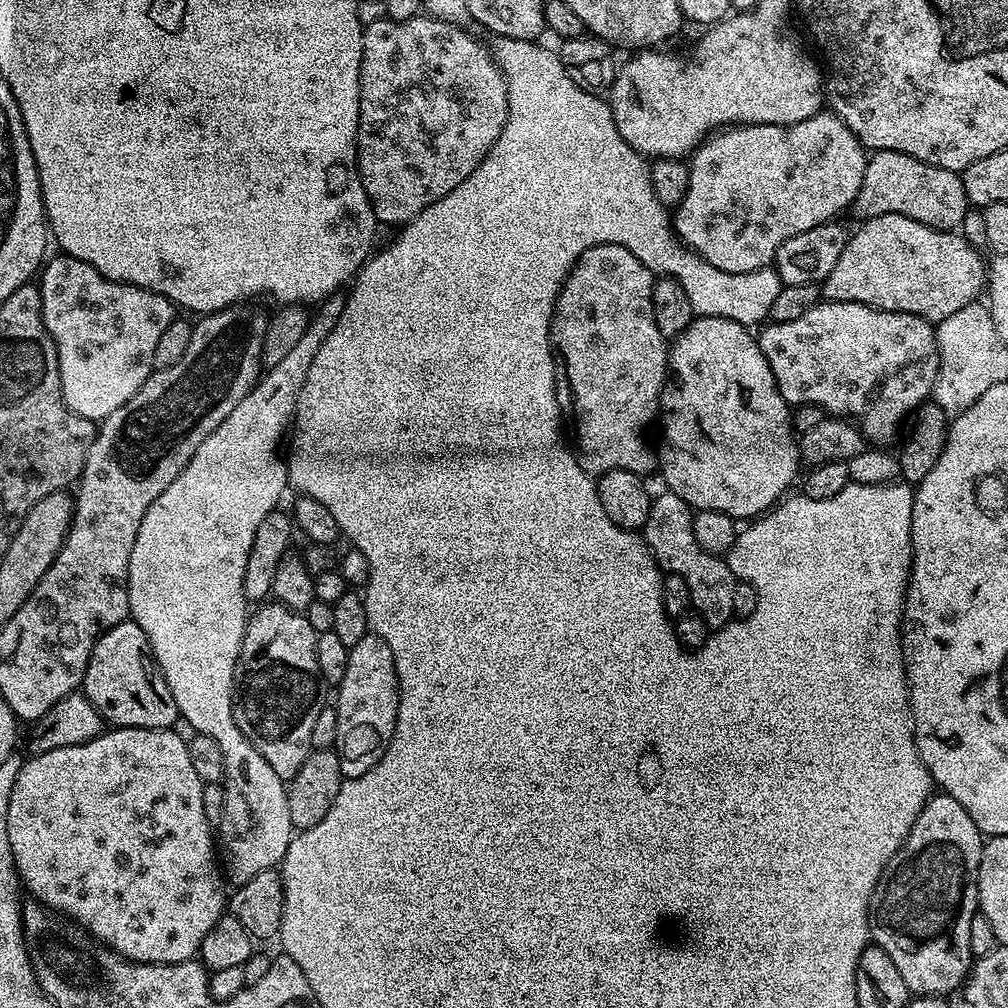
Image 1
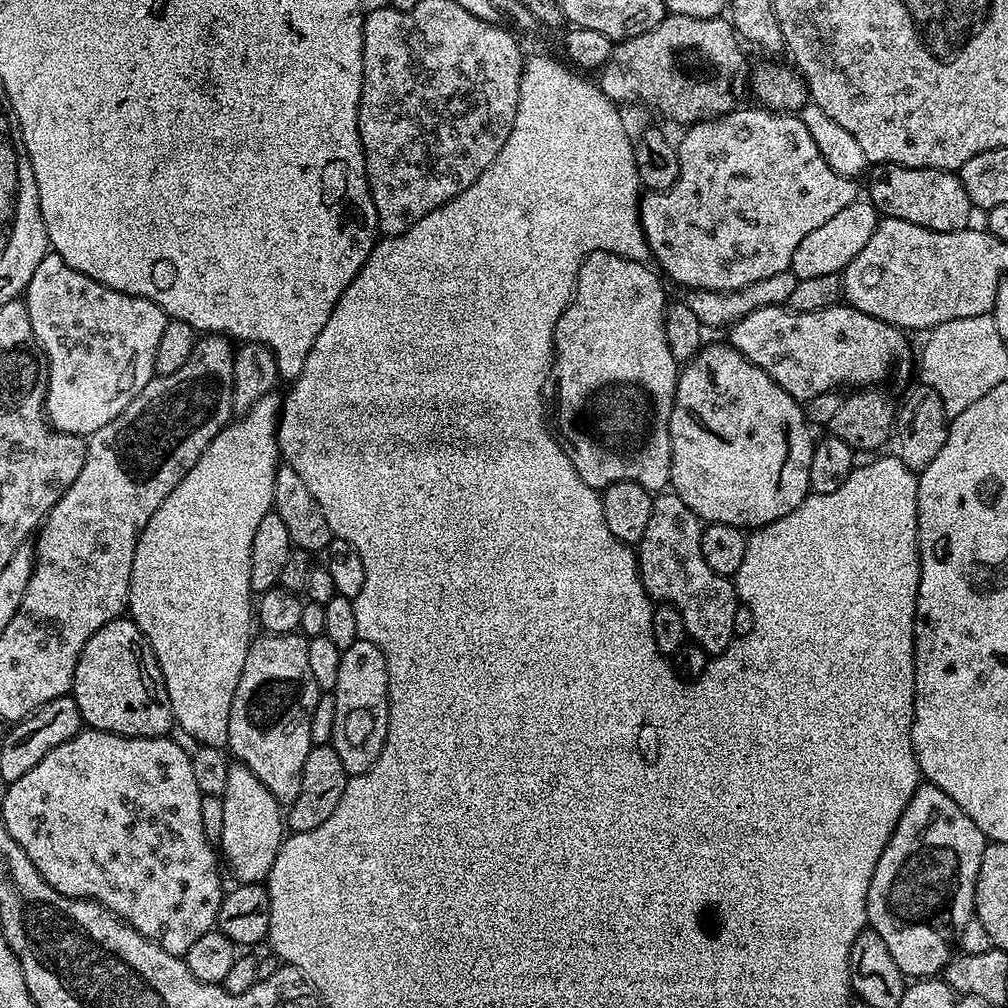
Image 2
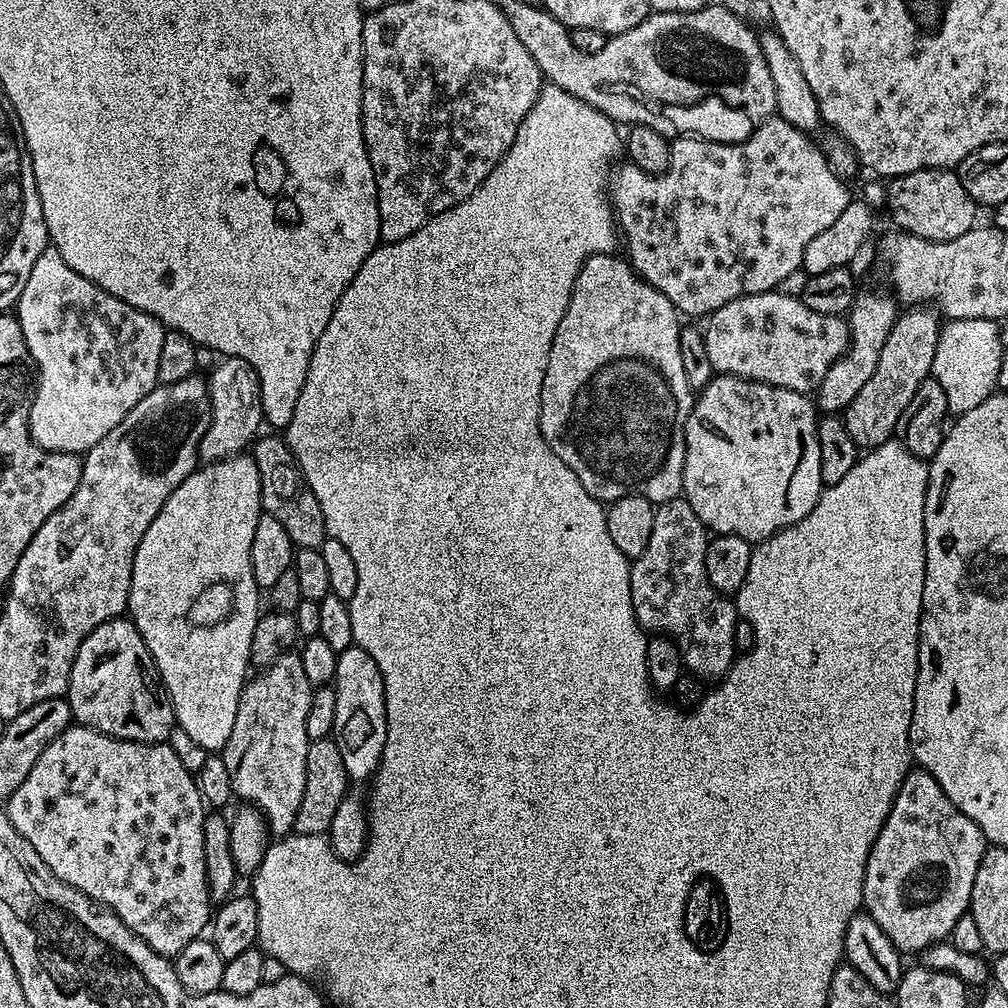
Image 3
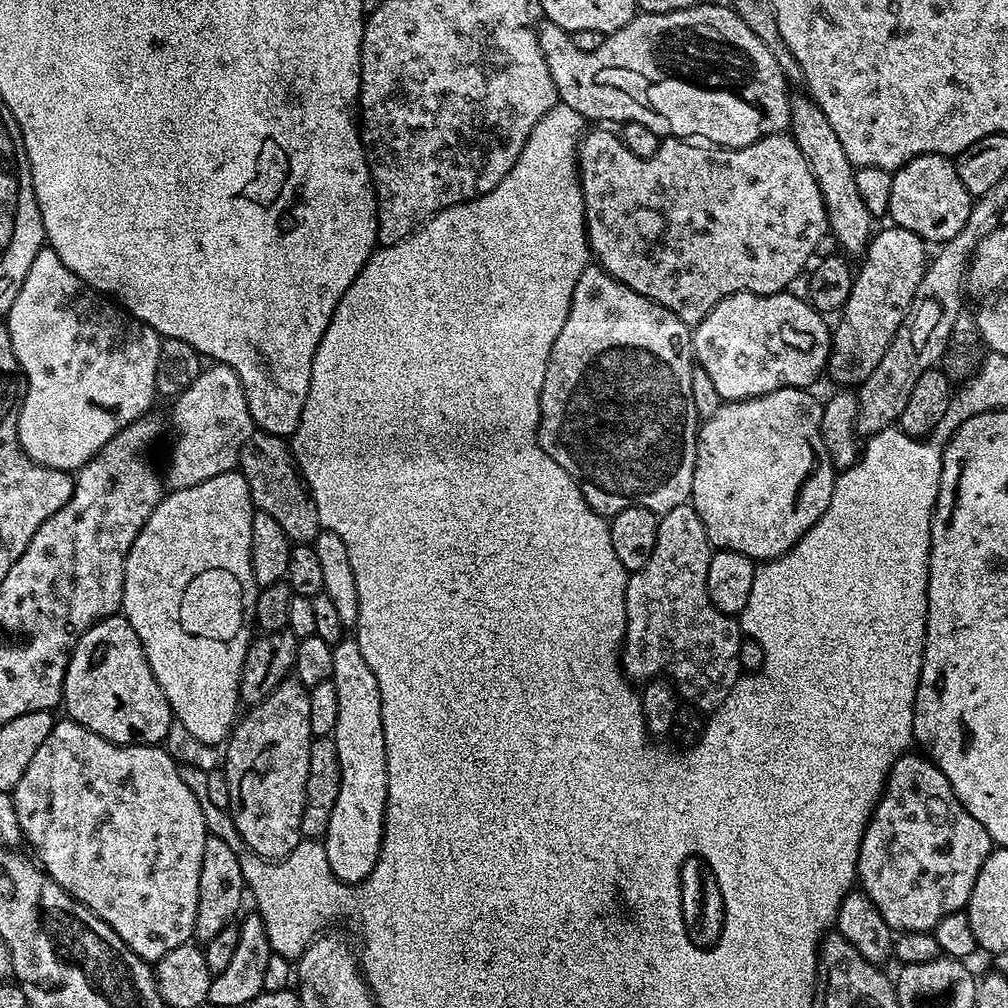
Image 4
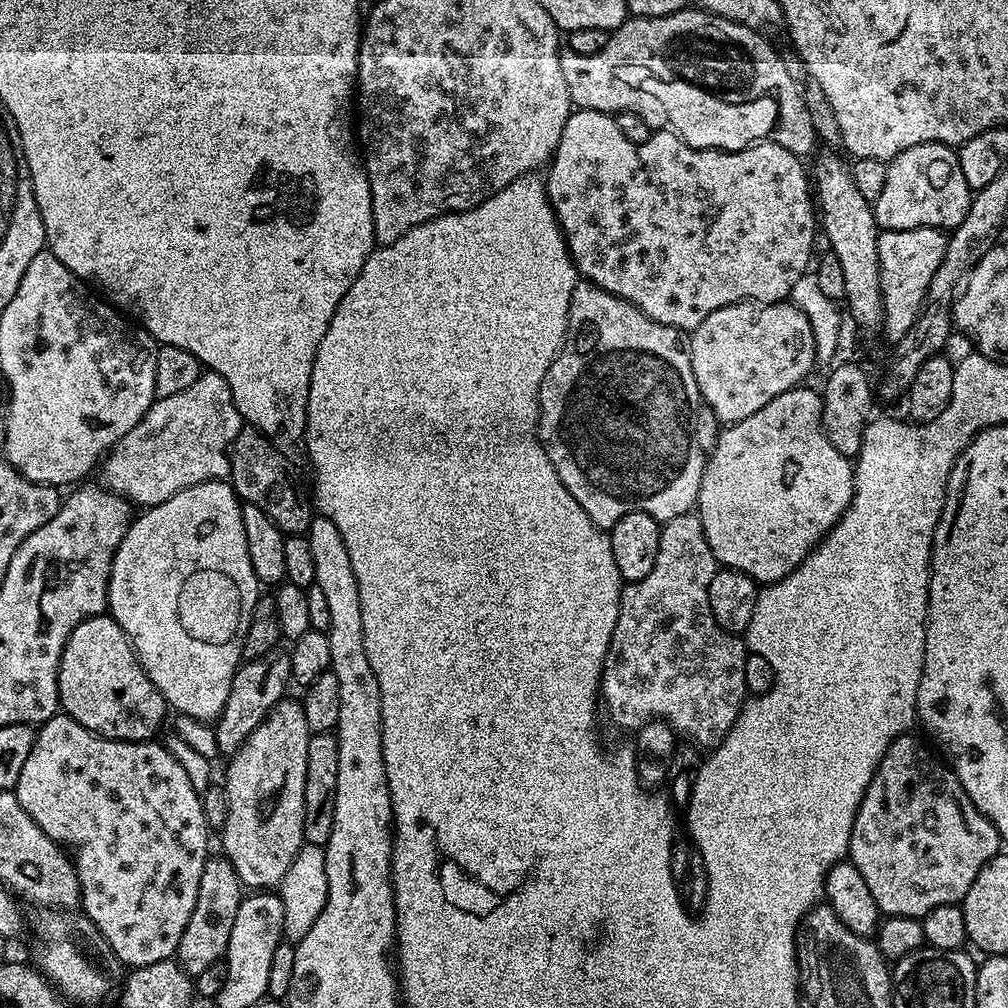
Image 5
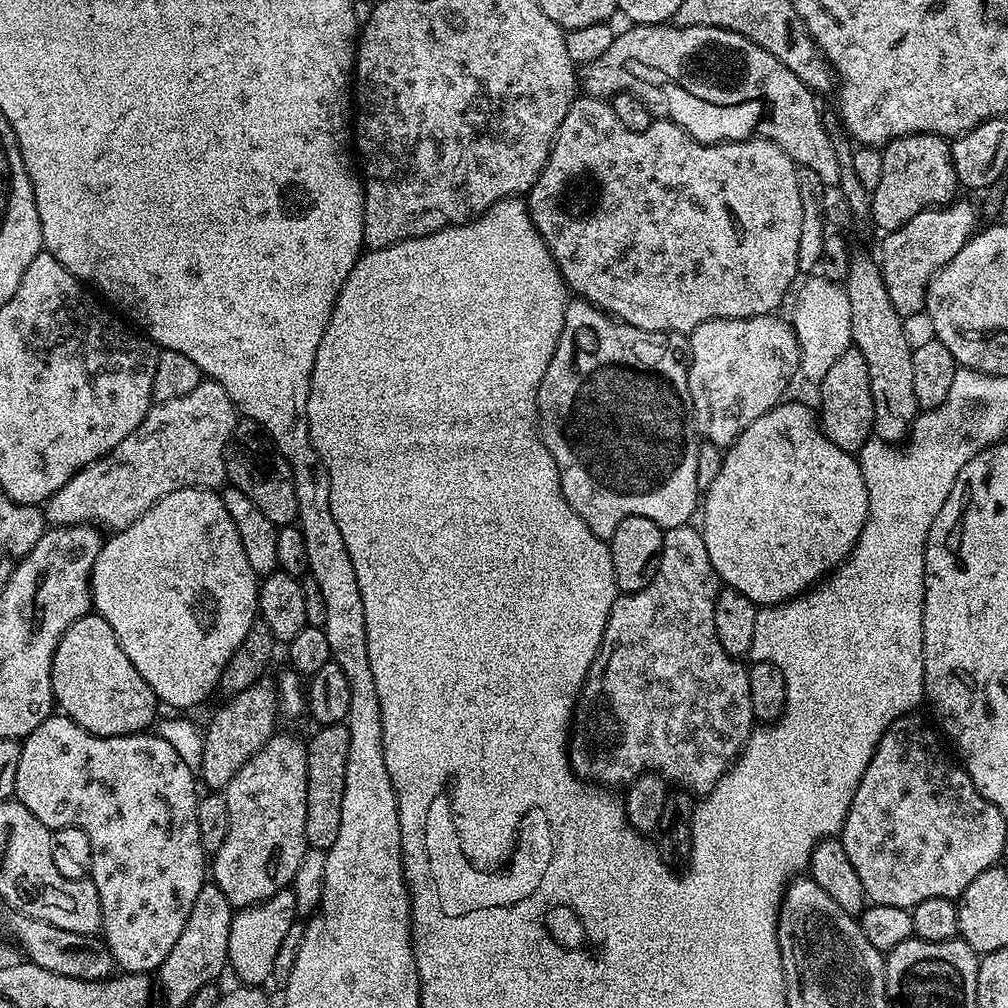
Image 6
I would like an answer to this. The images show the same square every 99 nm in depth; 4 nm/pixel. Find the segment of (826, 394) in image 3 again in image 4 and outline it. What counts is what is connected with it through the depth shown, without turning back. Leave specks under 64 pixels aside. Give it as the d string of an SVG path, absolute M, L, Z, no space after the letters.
M887 227L881 232L879 229L869 240L866 255L859 261L860 268L858 264L854 272L850 298L839 313L840 321L834 324L832 352L828 355L826 376L829 376L836 386L859 386L866 382L866 378L870 378L870 374L874 374L874 366L882 362L882 354L886 354L886 346L890 346L894 334L898 334L916 297L918 282L922 282L924 270L930 263L930 252L927 252L929 249L921 236L905 228Z

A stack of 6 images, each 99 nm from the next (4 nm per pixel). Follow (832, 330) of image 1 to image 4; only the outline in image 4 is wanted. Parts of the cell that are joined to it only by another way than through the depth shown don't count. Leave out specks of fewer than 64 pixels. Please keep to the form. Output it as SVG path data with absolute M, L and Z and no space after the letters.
M787 290L783 292L775 292L769 296L759 296L753 292L739 292L738 294L730 294L726 298L722 298L722 302L718 302L714 306L714 310L710 310L706 314L706 318L701 324L695 325L692 333L692 351L694 353L695 363L702 369L706 370L706 374L710 374L710 379L713 380L714 386L718 389L721 401L729 400L749 400L755 396L762 394L770 394L771 392L782 392L793 388L811 389L812 383L828 367L828 355L832 352L832 332L830 324L827 324L825 317L817 312L807 299L802 297L794 297Z

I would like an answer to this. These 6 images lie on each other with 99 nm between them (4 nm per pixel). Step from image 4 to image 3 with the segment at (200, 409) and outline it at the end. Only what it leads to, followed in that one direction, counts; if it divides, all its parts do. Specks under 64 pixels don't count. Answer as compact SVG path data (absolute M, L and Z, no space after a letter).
M225 356L208 381L208 404L212 408L210 426L200 443L199 459L204 462L239 456L257 439L264 424L260 405L260 383L254 370L242 358Z

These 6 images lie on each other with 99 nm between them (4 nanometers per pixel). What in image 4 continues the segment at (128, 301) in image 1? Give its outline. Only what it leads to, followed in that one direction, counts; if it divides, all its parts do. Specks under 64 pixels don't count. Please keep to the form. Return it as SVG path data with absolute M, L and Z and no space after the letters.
M45 246L38 250L38 254L34 254L34 263L30 265L30 271L26 274L26 282L22 282L22 290L18 290L14 302L8 307L6 323L10 330L10 342L14 346L14 354L18 358L20 369L24 371L26 381L24 401L18 418L18 438L22 450L35 464L75 473L83 468L86 462L93 460L102 450L102 446L110 442L110 438L117 436L127 424L132 424L145 415L151 409L148 407L151 406L152 399L157 399L156 371L158 370L158 350L162 339L160 333L154 331L149 324L143 324L131 312L117 306L109 297L97 292L95 288L88 287L86 282L82 282L82 278L78 278L78 274L74 274L74 270L66 266L66 262L62 262L62 258L58 258L53 248Z

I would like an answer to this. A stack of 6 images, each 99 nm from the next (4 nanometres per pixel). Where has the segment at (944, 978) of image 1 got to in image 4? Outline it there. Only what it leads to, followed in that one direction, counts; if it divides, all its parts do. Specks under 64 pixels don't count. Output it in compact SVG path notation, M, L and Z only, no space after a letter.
M905 754L898 757L892 769L888 771L884 793L880 796L880 801L876 803L876 809L872 811L871 818L868 819L856 863L859 887L868 895L870 902L874 902L874 906L878 906L878 914L882 914L882 918L886 918L889 928L897 933L932 932L938 926L938 922L942 922L942 918L946 914L954 914L967 909L970 890L974 890L974 878L978 878L978 870L982 870L982 862L986 862L988 853L994 847L990 834L986 834L986 830L982 830L982 822L978 822L978 818L971 816L962 806L962 802L958 802L950 782L946 782L946 774L942 774L942 770L938 770L938 766L933 764L927 756L923 754L912 755Z

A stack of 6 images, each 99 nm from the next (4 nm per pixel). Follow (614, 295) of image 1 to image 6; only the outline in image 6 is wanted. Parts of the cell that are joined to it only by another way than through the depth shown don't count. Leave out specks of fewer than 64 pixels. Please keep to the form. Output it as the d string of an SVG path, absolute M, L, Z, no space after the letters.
M579 298L569 299L566 307L564 307L564 325L562 326L562 334L558 338L558 346L554 358L550 358L546 374L542 378L542 382L536 391L536 415L538 417L538 427L540 430L540 441L546 446L546 450L550 450L550 454L554 458L554 462L560 471L560 485L562 486L562 494L566 498L566 502L570 502L570 506L574 510L574 514L578 514L578 518L582 518L582 522L586 522L586 526L590 526L590 530L595 536L600 537L601 540L611 541L614 530L618 526L618 522L622 522L631 516L641 516L642 518L650 518L650 522L654 522L662 529L677 528L683 524L689 523L693 518L692 515L697 515L698 505L702 500L702 490L698 486L698 450L700 444L698 443L698 429L694 423L694 413L692 410L692 399L690 398L690 390L688 389L688 365L685 357L682 355L682 350L688 347L688 336L682 332L651 332L650 330L642 330L638 326L630 326L623 324L614 316L608 315L600 308L596 308L589 302L589 300L581 300Z

